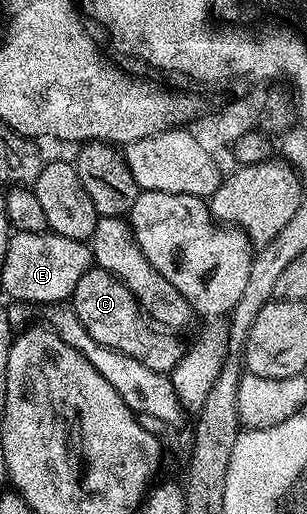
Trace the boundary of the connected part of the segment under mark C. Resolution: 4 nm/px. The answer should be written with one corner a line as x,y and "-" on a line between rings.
90,267
83,279
75,283
71,308
75,311
79,323
83,323
87,335
95,339
95,343
105,345
123,355
131,355
131,359
139,359
139,363
151,367
151,371
166,375
172,373
185,353
186,346
181,345
180,339
177,338
180,336
176,332
166,331
150,323
129,288
120,279
112,277
102,269

